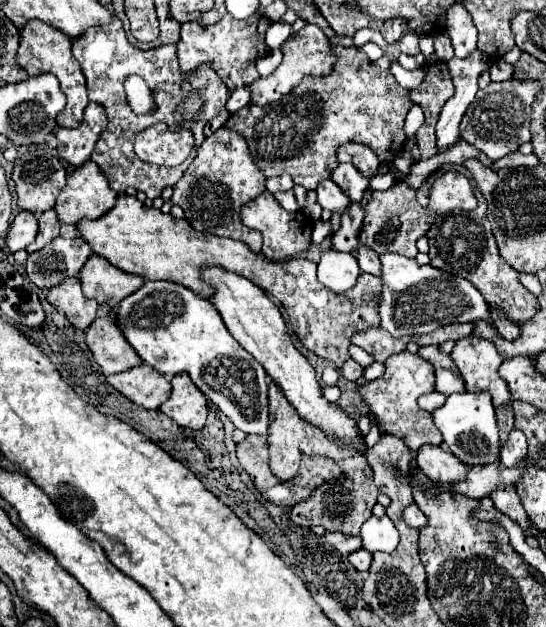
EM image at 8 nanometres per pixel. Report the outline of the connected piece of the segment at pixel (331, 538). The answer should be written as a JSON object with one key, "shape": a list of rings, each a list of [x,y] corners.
{"shape":[[[326,532],[326,540],[342,554],[350,554],[362,546],[360,536],[344,536],[344,534],[336,534],[336,532]]]}

